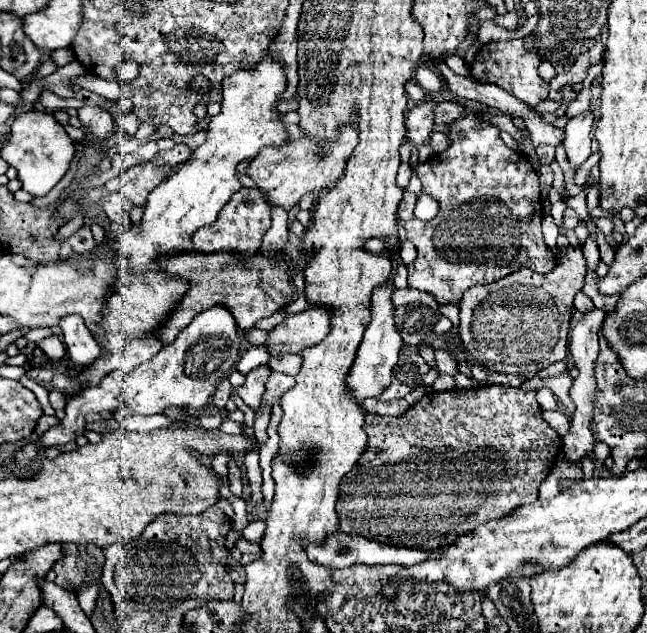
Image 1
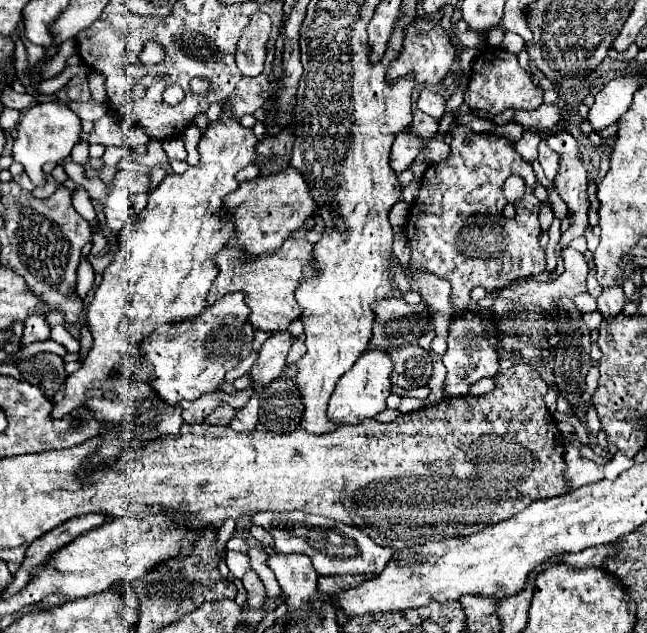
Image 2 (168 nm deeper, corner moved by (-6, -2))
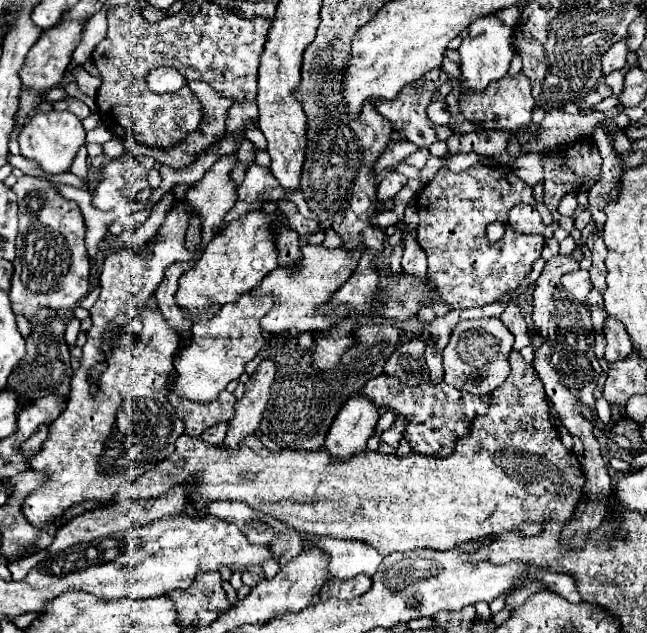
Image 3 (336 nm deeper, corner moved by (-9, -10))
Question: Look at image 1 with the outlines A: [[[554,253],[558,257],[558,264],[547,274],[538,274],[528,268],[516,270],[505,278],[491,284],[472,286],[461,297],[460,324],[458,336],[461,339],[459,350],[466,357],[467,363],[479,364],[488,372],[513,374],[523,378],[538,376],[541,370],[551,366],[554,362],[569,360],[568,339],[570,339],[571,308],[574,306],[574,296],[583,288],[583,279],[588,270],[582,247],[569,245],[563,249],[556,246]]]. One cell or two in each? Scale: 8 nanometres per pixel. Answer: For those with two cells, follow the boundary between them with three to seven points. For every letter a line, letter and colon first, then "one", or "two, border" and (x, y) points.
A: one

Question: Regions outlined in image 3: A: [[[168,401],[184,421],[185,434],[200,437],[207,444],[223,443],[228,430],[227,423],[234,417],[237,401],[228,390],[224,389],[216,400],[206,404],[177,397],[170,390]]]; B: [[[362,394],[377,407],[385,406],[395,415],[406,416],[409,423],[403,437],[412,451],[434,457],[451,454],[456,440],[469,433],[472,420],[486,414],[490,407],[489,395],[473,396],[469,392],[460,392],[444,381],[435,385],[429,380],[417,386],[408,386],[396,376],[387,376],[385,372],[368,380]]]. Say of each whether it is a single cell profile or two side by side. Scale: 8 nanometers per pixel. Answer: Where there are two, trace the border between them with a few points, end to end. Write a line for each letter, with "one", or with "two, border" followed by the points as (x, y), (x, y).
A: two, border (226, 423), (224, 421), (213, 423), (200, 436)
B: one

